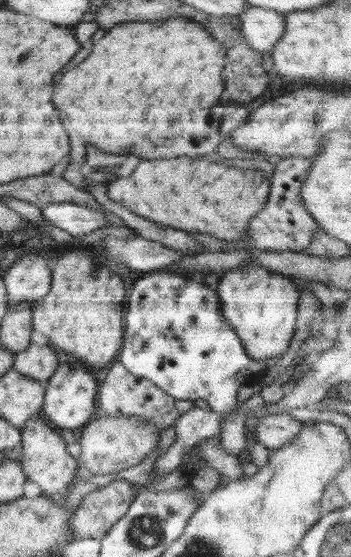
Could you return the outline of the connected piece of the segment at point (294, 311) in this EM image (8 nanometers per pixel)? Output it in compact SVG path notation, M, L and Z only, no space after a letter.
M241 265L237 269L231 269L218 281L217 294L221 305L221 313L229 323L229 327L237 333L243 349L247 355L255 361L267 361L273 357L279 357L287 352L288 347L296 332L296 321L298 315L299 289L291 281L289 276L281 273L269 273L263 267L257 265Z

